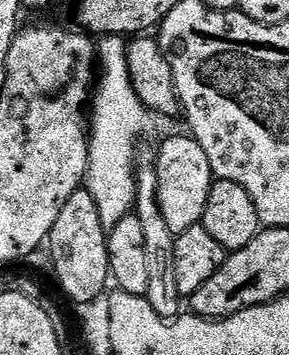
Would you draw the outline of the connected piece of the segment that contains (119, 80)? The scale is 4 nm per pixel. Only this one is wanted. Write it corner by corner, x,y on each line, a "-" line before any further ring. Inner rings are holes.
111,35
99,41
98,72
98,83
90,100
86,187
94,194
104,227
111,230
135,209
138,191
136,147
148,128
150,113
130,82
125,37

